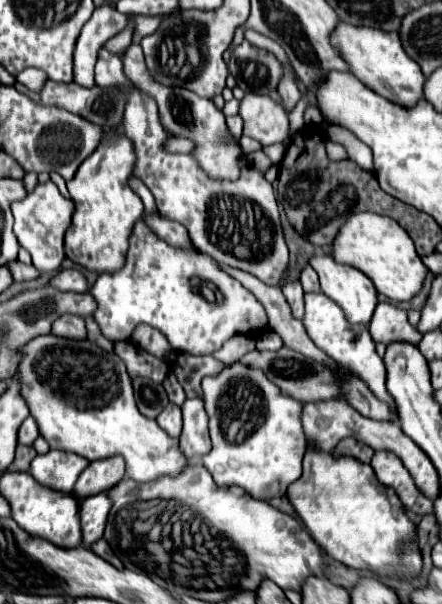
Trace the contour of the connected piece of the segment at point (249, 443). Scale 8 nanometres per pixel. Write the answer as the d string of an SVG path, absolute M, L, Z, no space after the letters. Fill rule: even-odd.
M241 363L225 367L217 377L203 379L203 401L209 415L209 433L213 441L211 453L203 457L203 465L209 469L219 485L237 485L255 499L269 499L285 495L289 483L301 477L301 461L307 449L305 433L301 425L301 403L285 397L277 387L259 371Z

